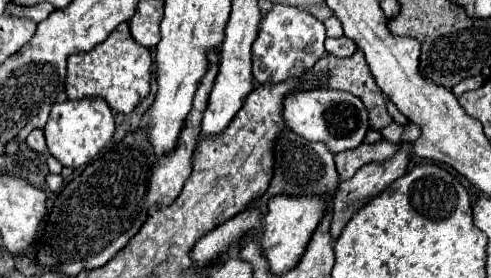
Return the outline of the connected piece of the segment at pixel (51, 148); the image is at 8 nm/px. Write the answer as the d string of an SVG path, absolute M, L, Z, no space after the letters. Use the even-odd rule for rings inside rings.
M82 98L82 100L66 100L62 104L54 104L44 126L44 136L48 144L48 152L62 164L70 168L78 168L89 164L96 158L102 148L110 142L114 134L114 114L104 98Z

